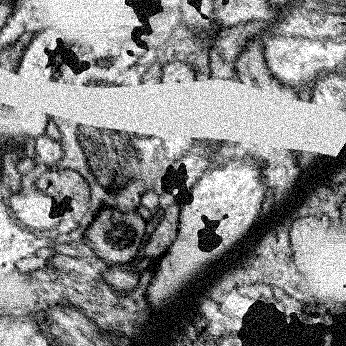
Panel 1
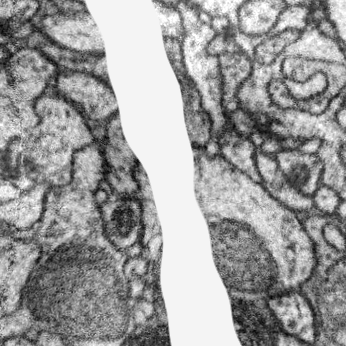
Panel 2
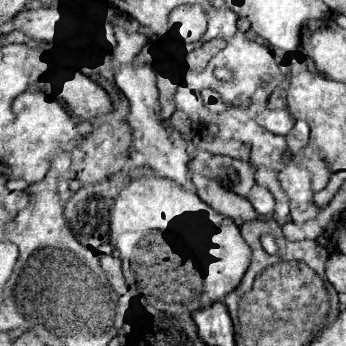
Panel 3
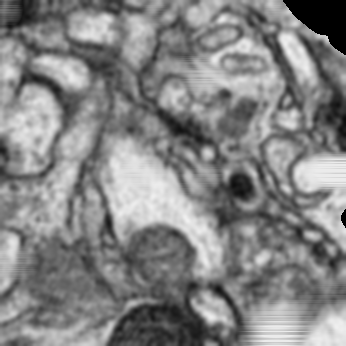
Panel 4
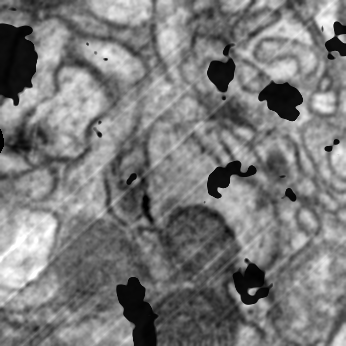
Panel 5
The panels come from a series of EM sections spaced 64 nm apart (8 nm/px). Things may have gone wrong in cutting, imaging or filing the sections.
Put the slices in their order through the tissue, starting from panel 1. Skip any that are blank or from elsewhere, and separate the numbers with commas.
1, 4, 5, 2, 3

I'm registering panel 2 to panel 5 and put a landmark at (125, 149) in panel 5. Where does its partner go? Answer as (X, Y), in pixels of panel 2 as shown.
(113, 177)

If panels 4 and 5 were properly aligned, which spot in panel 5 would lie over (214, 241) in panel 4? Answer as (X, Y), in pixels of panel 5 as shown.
(251, 225)

